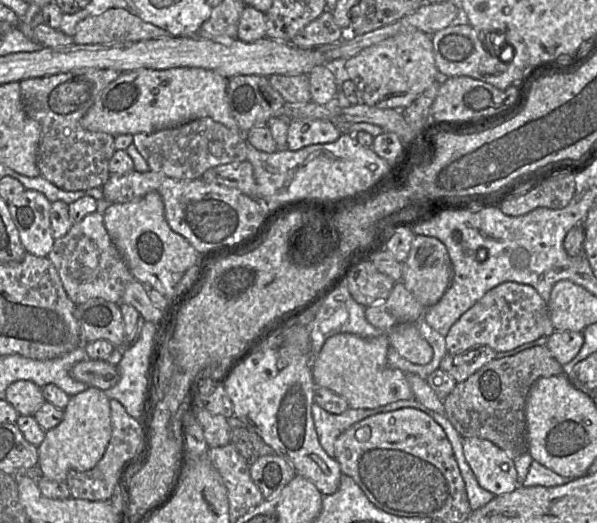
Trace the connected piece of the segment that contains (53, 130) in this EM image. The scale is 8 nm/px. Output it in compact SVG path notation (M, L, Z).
M88 68L19 82L24 109L41 127L37 152L40 175L57 187L95 190L110 178L109 161L116 151L114 136L86 130L80 121L101 91L120 74L114 69Z

